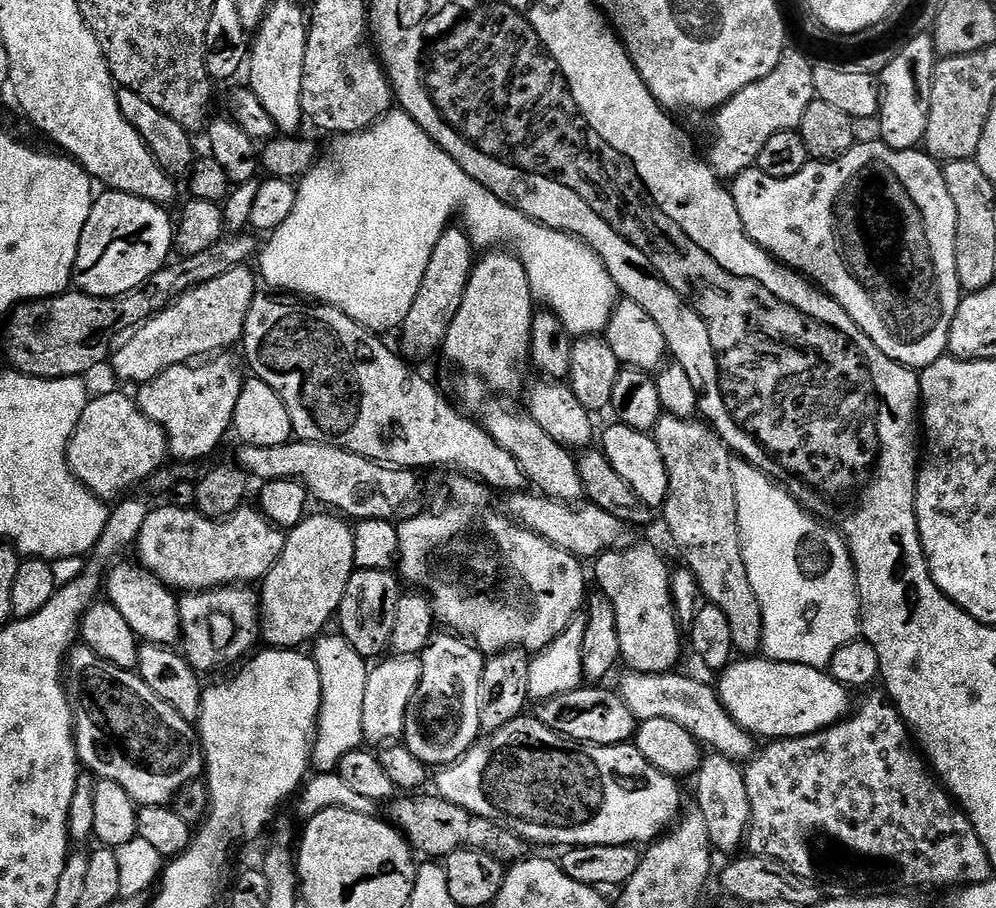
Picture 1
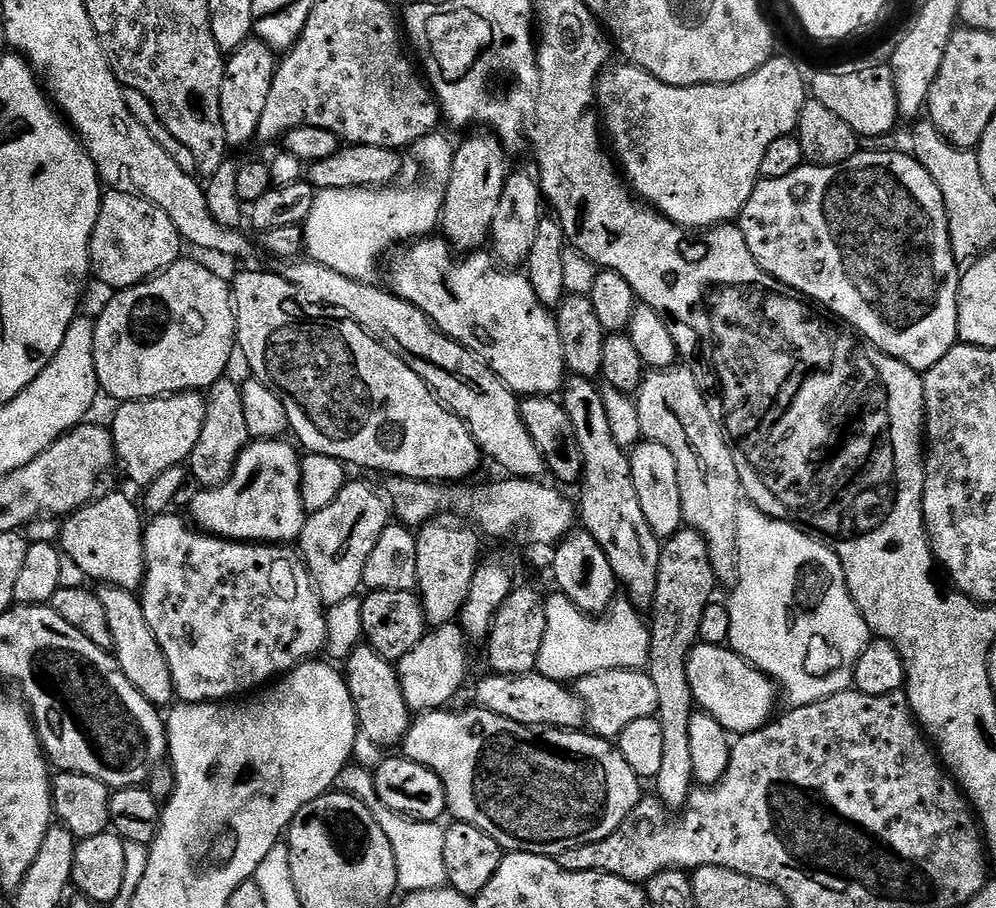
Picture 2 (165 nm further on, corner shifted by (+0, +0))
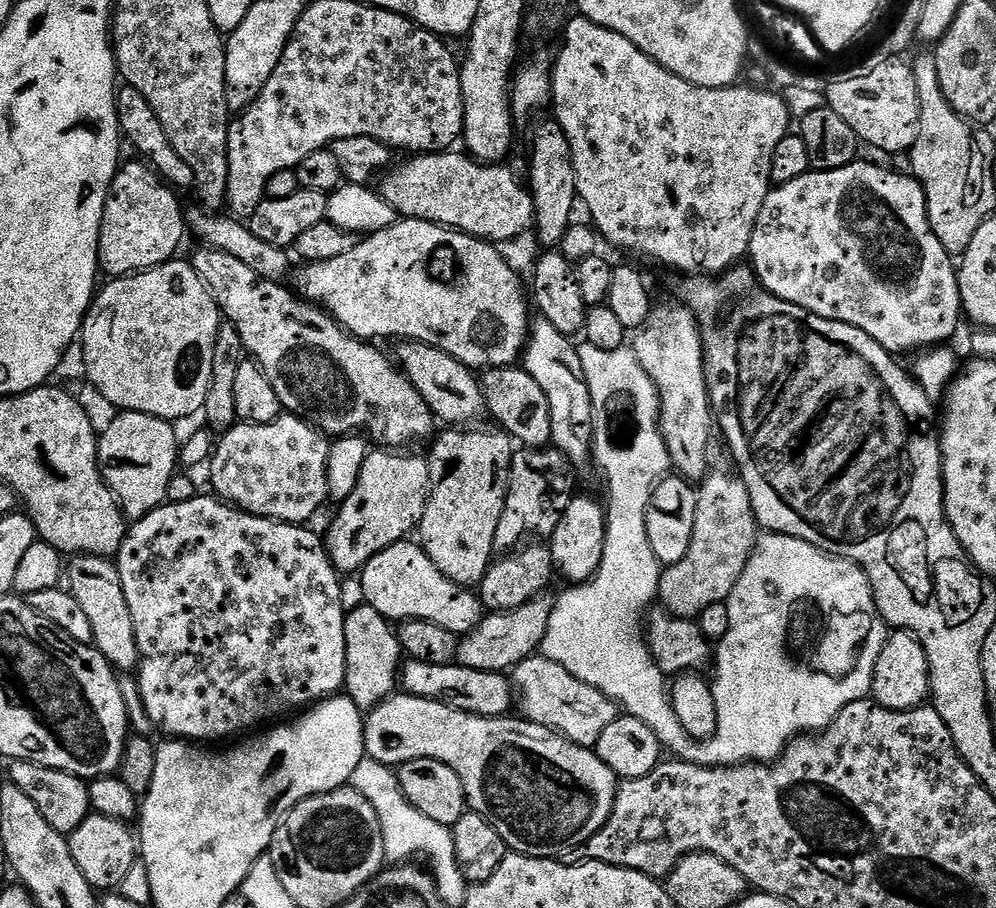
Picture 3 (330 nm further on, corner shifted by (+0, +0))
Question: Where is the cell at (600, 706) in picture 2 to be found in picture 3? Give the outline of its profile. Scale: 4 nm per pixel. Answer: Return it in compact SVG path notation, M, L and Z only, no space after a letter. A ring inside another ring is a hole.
M537 654L526 658L510 672L510 683L518 701L519 715L531 724L546 726L551 732L566 737L583 748L595 749L602 730L618 715L618 705L605 692L574 678L566 666L558 666L550 658Z

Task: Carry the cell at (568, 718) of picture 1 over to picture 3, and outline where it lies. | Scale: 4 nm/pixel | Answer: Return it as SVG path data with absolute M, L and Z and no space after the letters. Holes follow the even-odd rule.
M409 659L402 668L402 688L409 696L437 700L458 712L469 712L475 716L502 716L514 708L514 689L509 677L503 672L479 672L463 668L459 662L431 664Z

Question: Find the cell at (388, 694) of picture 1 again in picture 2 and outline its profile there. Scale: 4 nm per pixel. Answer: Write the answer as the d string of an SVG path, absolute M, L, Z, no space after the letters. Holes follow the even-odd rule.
M459 623L441 624L425 632L422 642L418 642L418 646L414 646L414 650L396 664L402 694L413 714L443 709L447 700L455 698L456 691L468 676L468 647L470 641Z

